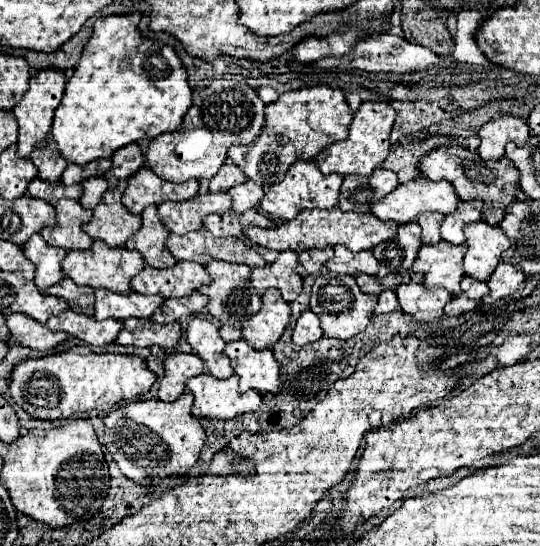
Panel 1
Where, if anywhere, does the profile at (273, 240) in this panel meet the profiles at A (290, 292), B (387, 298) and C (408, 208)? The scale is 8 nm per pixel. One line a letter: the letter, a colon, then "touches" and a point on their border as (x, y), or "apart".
A: touches (290, 249)
B: apart
C: touches (384, 220)

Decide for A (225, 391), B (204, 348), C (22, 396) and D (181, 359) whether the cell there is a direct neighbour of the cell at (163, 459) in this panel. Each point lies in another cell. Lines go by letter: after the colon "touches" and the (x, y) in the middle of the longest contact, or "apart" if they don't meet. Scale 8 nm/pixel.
A: touches (192, 404)
B: apart
C: touches (129, 401)
D: touches (172, 401)

